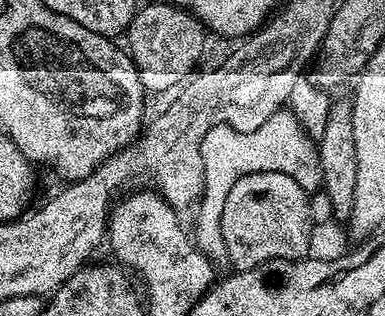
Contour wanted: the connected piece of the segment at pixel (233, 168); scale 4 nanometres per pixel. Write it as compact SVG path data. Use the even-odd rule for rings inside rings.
M291 110L273 114L265 126L257 126L252 132L242 132L227 124L213 126L201 144L203 170L201 181L201 234L197 236L198 247L212 261L222 261L225 256L225 242L221 238L221 210L229 190L242 176L254 172L280 172L289 174L308 194L314 193L323 183L323 168L319 164L319 149L316 141L308 135L302 122Z

